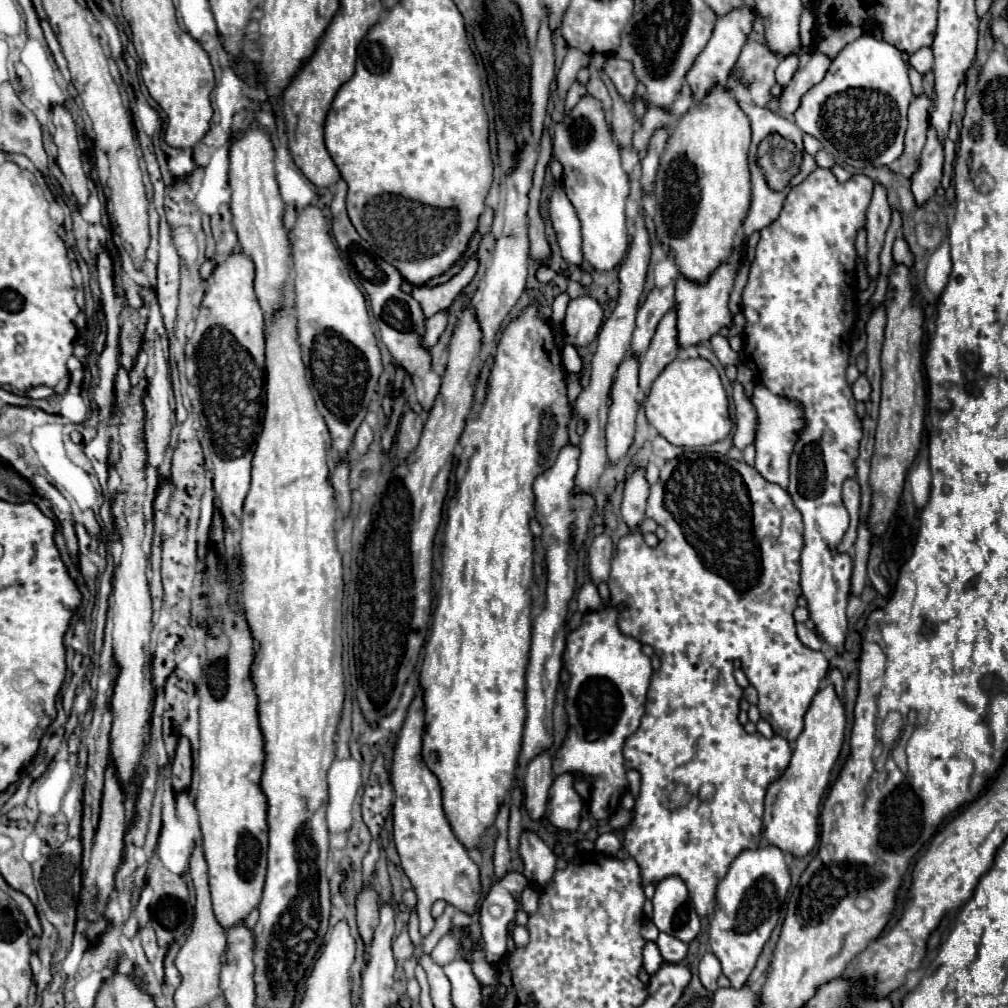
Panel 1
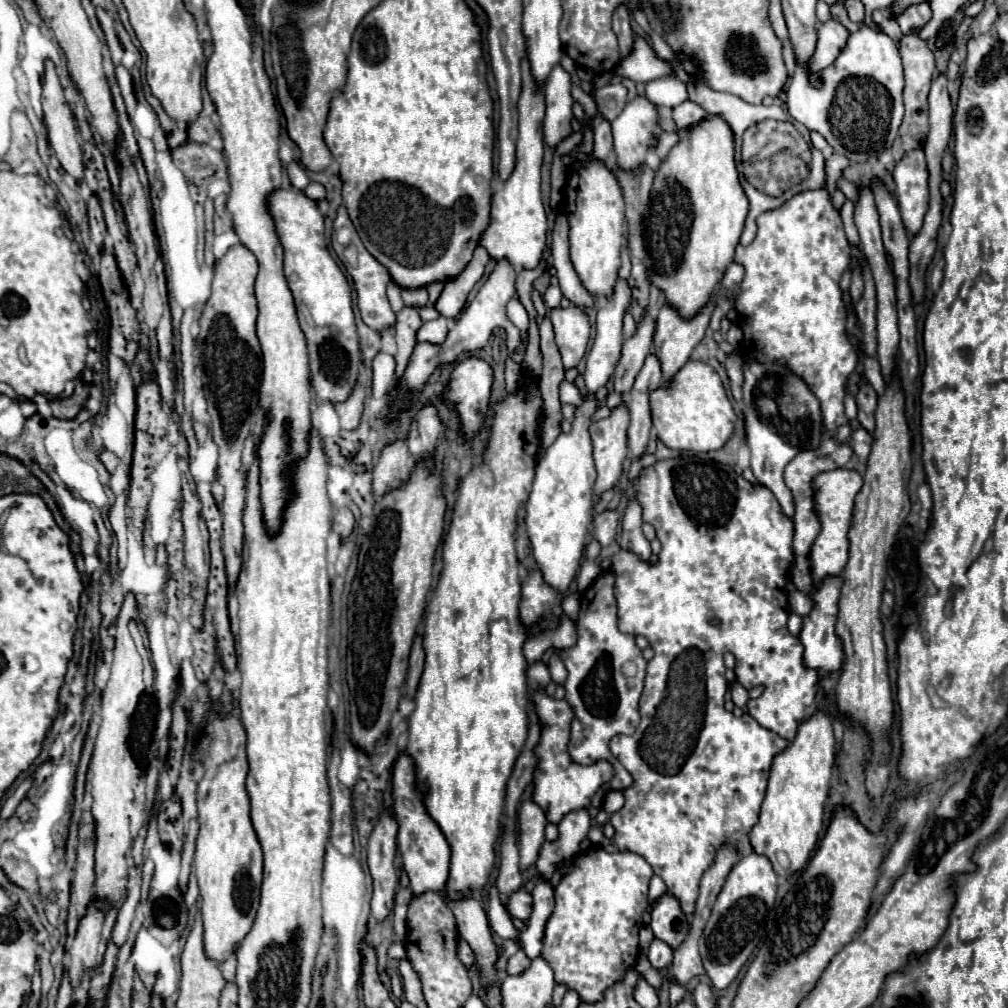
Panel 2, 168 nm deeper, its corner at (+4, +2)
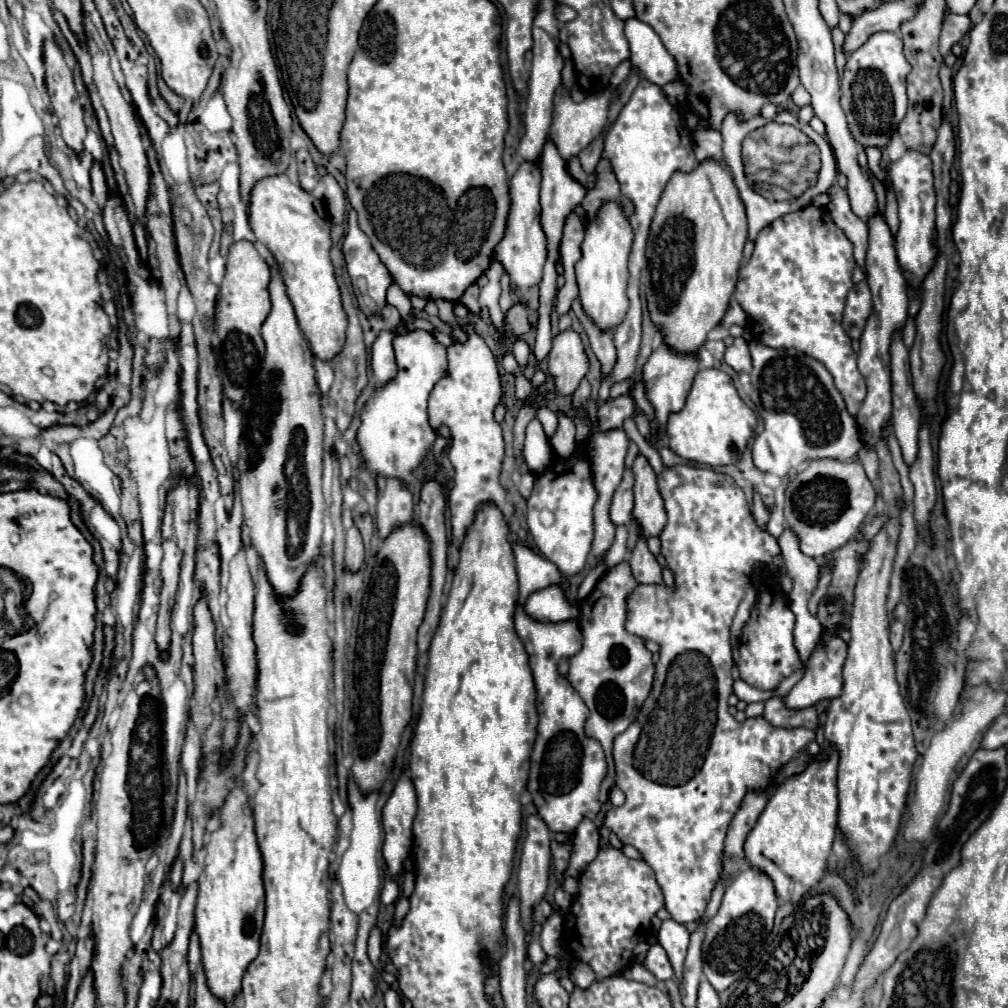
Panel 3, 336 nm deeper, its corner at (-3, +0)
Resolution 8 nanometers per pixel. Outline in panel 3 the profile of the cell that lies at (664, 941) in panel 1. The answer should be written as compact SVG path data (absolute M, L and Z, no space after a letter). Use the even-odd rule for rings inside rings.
M660 944L650 946L650 950L648 950L648 954L646 954L646 960L644 960L644 966L646 966L658 980L662 980L662 982L674 978L674 970L672 970L672 966L670 966L670 962L668 962L668 956L666 956L666 952L664 952L664 948L662 948Z

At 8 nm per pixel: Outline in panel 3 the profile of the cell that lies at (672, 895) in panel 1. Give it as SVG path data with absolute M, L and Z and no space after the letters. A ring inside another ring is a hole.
M672 920L662 922L662 926L658 930L658 942L668 954L668 960L674 968L674 980L676 982L682 980L682 964L684 964L684 958L686 958L688 938L690 938L690 934L684 928L684 924L678 924L678 922L672 922Z

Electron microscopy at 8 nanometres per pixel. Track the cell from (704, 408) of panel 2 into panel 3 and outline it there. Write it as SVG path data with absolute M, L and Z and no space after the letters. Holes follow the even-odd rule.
M708 368L696 374L686 406L668 418L666 432L670 438L670 450L680 458L702 466L728 466L738 462L756 426L756 414L738 396L730 376L722 370Z

